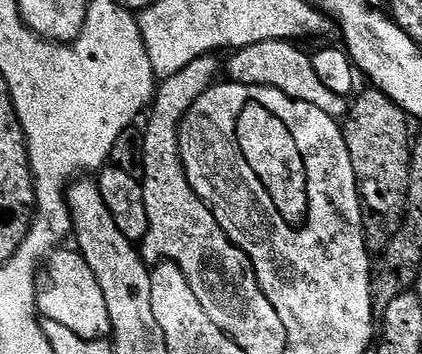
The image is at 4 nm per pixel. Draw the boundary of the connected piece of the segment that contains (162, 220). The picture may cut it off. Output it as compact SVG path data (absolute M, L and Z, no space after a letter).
M212 54L194 58L194 62L182 66L178 74L163 77L153 95L150 105L152 117L144 132L144 144L142 142L142 187L148 229L138 252L149 265L168 261L179 266L210 322L218 330L222 330L218 322L222 322L222 314L228 316L224 304L226 298L232 298L224 296L226 290L234 294L242 284L253 284L256 273L252 271L247 256L239 246L230 241L216 242L216 228L220 224L190 186L188 175L184 173L184 160L180 155L180 121L205 90L217 83L216 71L219 68L221 71L222 64L216 59Z

